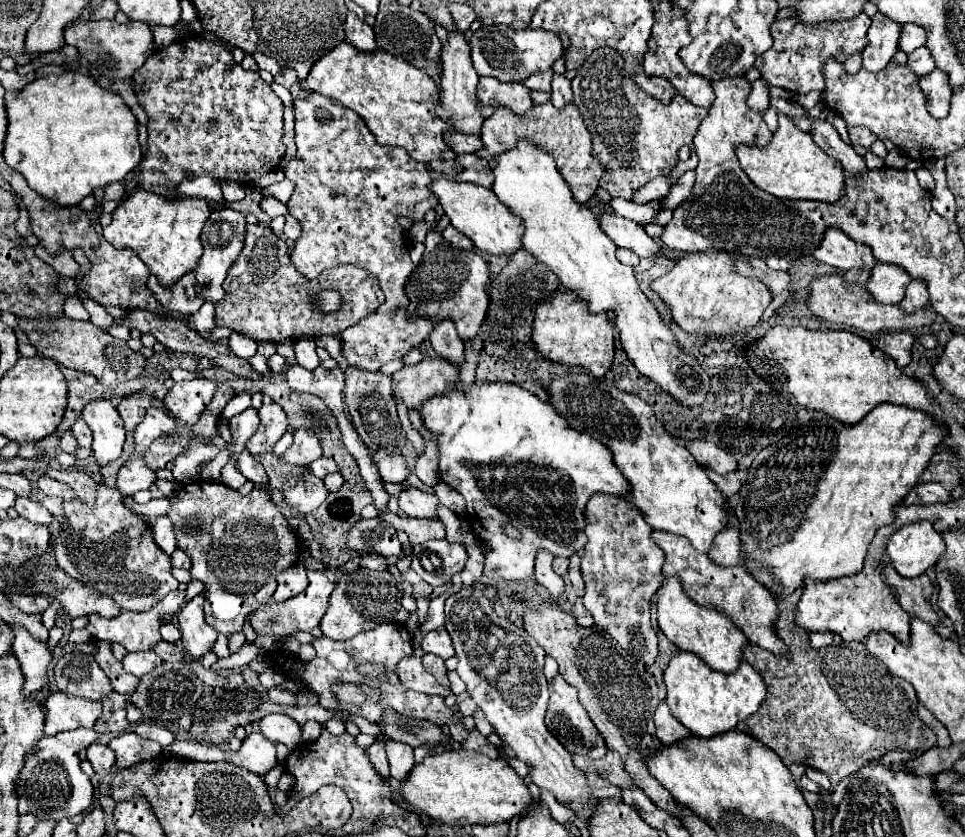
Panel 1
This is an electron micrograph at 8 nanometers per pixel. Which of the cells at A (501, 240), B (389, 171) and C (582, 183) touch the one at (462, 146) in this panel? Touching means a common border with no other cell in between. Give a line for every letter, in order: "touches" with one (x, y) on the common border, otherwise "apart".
A: apart
B: apart
C: touches (481, 141)

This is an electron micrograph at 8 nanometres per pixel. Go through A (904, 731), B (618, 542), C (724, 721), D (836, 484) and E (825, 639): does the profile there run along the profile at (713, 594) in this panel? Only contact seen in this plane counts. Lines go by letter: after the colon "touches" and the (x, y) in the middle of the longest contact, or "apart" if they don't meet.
A: touches (775, 634)
B: touches (661, 550)
C: apart
D: touches (757, 580)
E: apart

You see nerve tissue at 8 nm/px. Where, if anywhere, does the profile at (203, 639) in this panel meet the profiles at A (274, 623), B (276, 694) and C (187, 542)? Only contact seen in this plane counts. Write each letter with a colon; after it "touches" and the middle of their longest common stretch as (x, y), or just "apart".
A: apart
B: apart
C: touches (204, 616)

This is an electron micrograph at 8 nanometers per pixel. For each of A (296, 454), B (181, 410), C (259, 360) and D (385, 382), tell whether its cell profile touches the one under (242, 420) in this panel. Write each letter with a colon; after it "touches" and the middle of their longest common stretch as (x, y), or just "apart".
A: apart
B: apart
C: apart
D: apart

